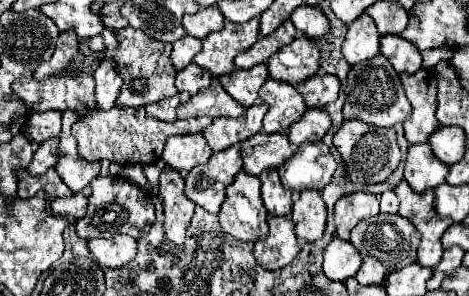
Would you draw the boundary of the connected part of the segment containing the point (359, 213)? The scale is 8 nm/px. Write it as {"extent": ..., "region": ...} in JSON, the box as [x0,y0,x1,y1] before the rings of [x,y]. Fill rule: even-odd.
{"extent":[335,193,379,239],"region":[[[349,193],[343,195],[335,203],[335,225],[337,225],[337,237],[349,239],[351,229],[371,215],[379,213],[379,197],[369,193]]]}

